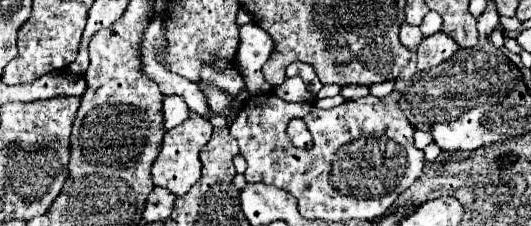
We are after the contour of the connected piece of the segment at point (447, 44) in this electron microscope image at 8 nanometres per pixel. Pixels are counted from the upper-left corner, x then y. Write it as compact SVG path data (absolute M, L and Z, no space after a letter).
M438 33L432 37L424 37L424 41L418 47L418 69L430 69L444 61L448 61L458 51L458 43L448 37L446 33Z

